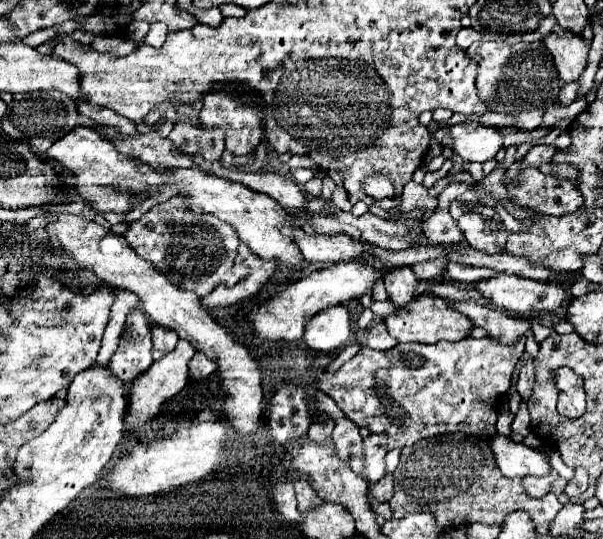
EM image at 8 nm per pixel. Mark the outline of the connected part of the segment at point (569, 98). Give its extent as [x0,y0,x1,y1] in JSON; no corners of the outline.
[557,83,579,105]

